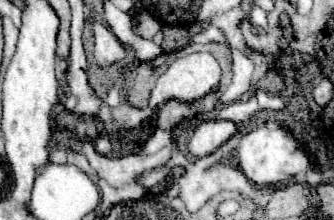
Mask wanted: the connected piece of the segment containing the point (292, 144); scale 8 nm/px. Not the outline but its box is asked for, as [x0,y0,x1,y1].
[220,123,310,186]

